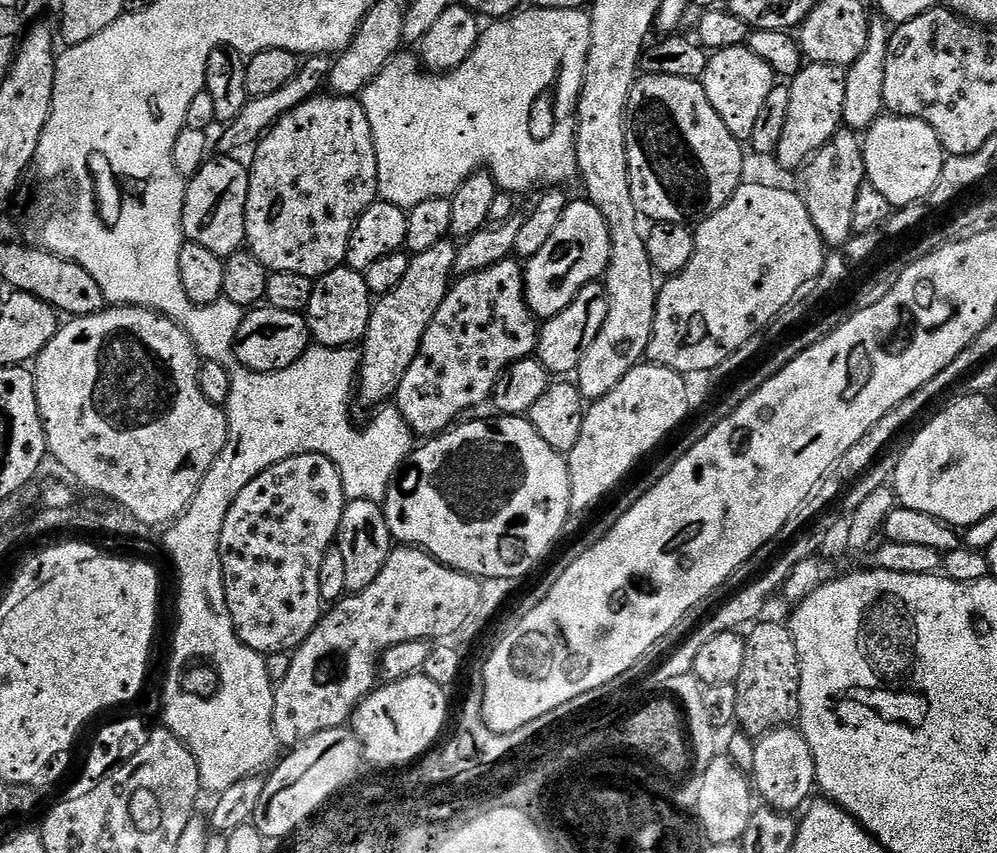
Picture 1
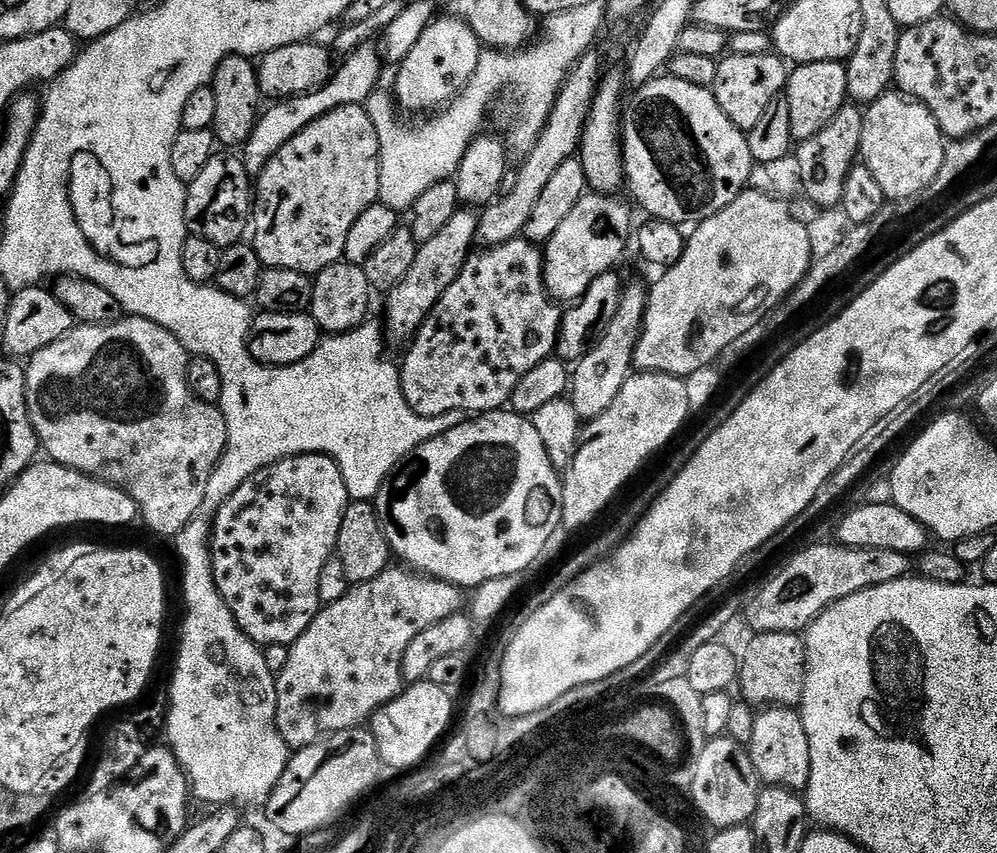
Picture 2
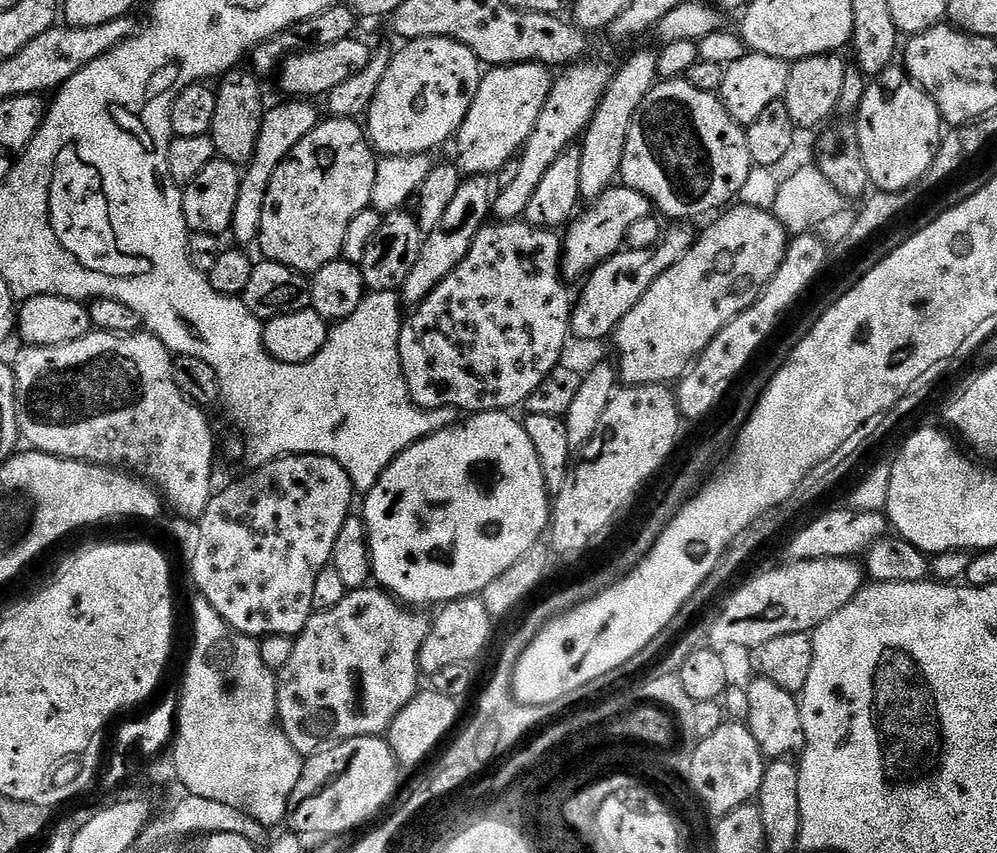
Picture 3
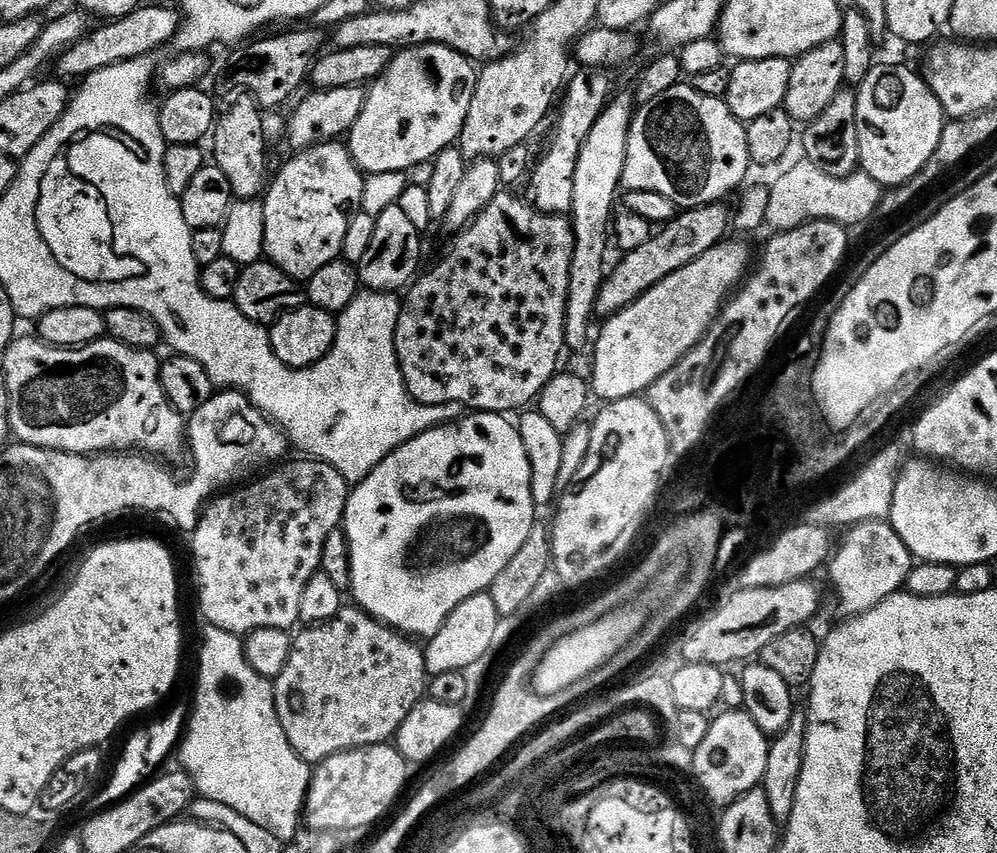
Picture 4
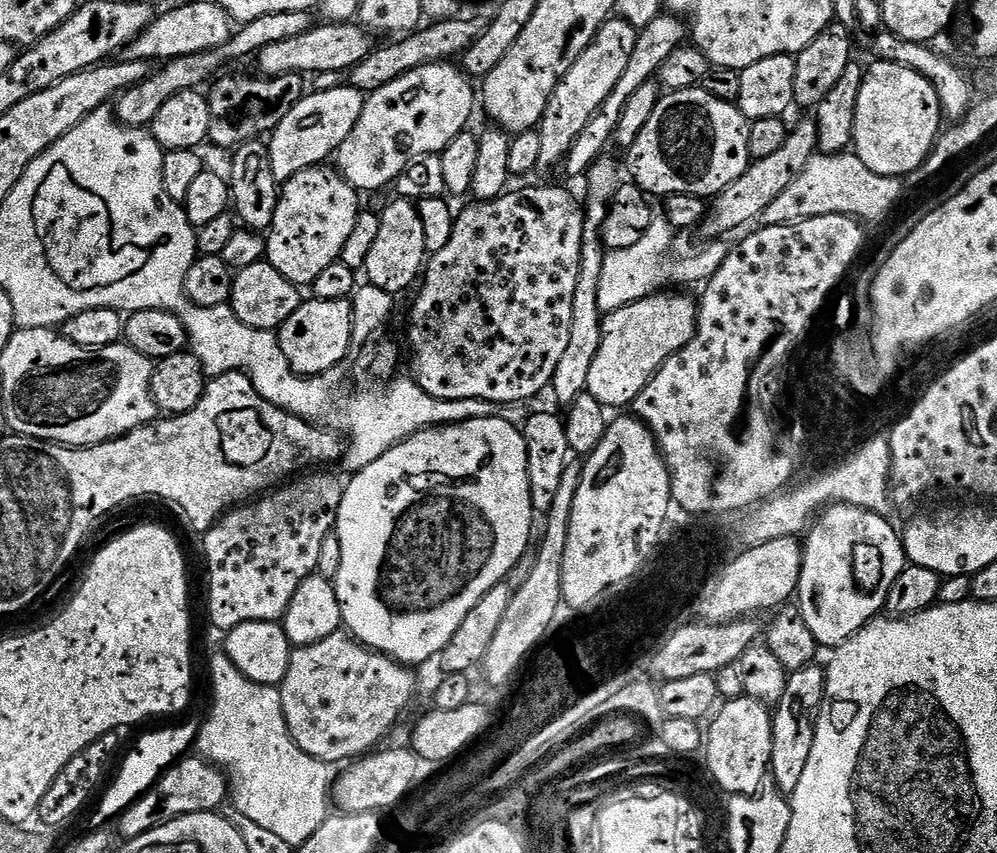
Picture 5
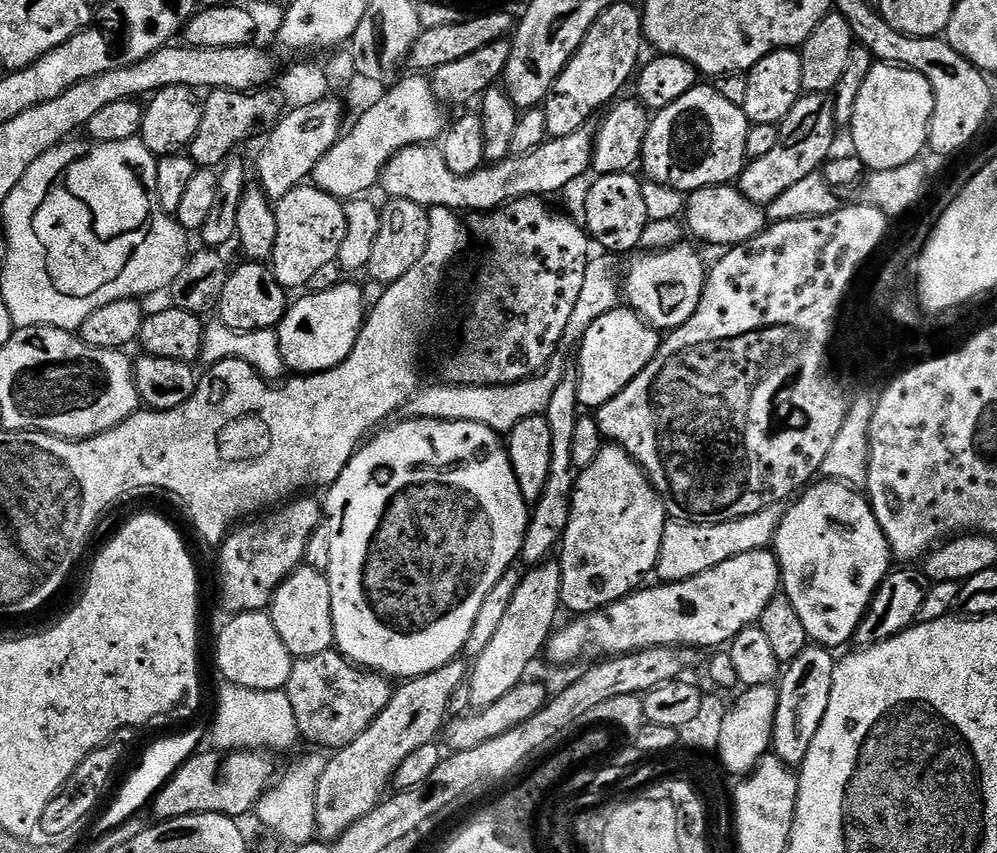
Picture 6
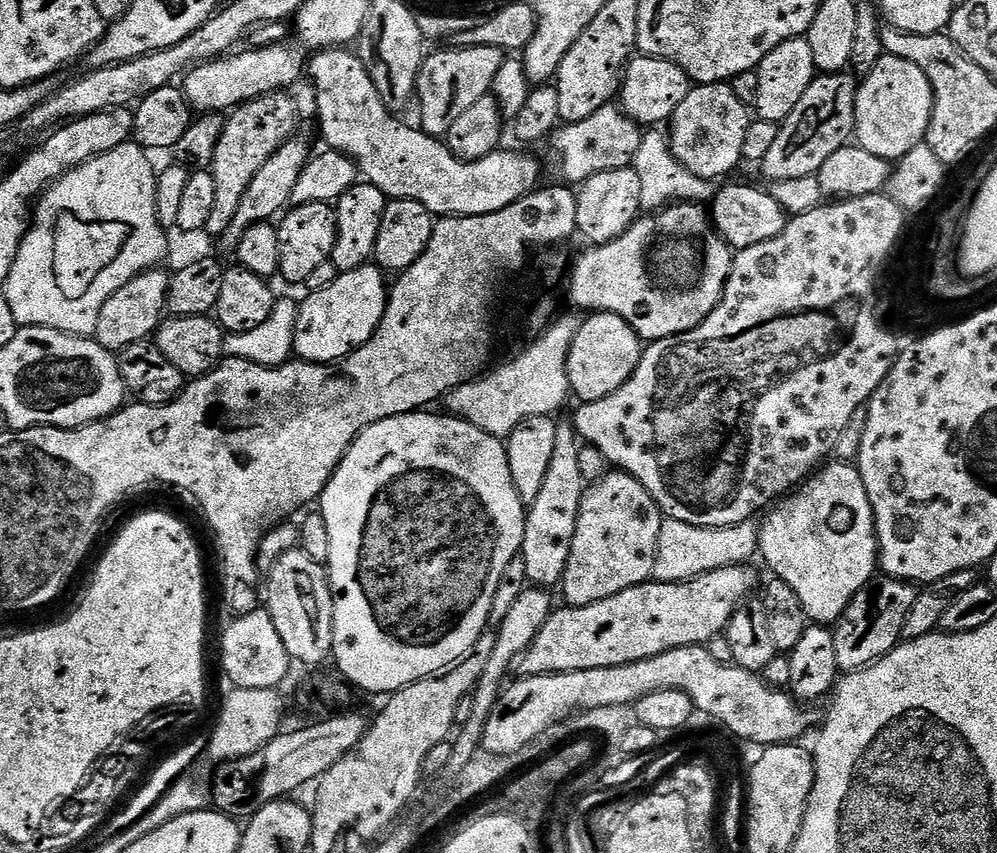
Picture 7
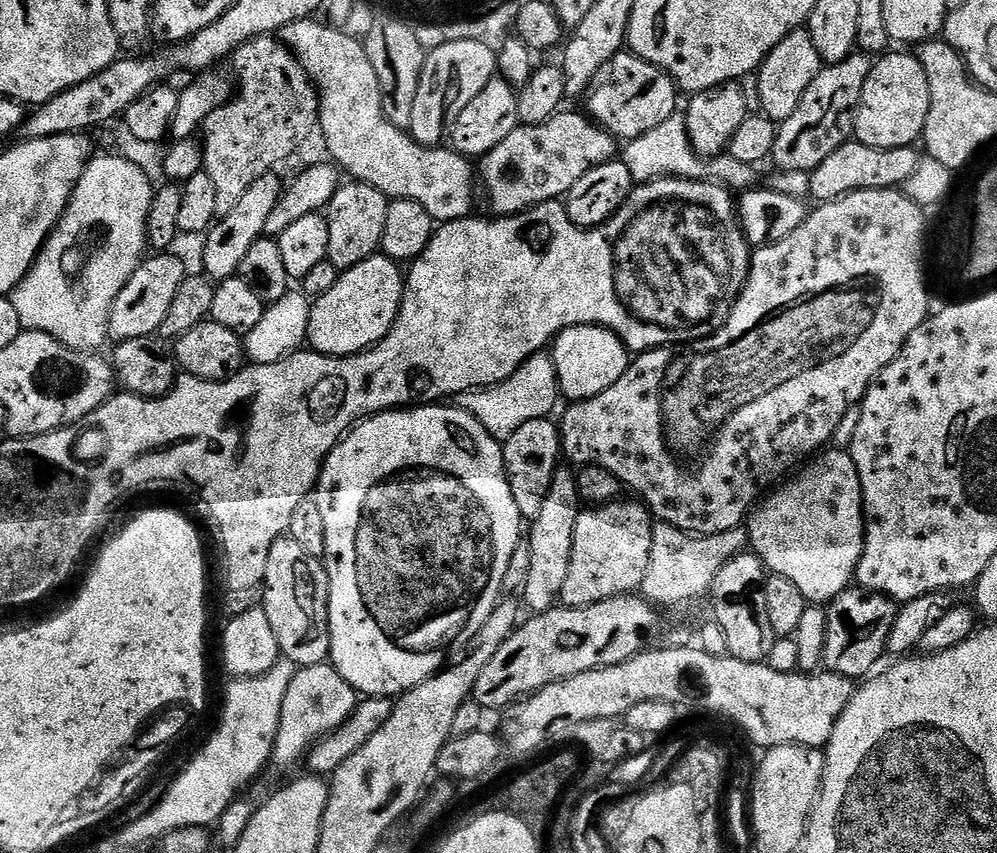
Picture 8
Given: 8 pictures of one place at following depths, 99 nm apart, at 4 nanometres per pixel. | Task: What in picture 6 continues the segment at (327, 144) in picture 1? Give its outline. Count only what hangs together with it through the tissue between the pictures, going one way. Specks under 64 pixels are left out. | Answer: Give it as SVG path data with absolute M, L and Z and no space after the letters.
M305 182L290 190L286 198L275 201L274 207L278 218L278 239L270 261L274 278L285 290L307 289L310 277L320 267L326 266L326 262L336 262L342 238L346 238L344 204L338 197L326 194L326 190Z

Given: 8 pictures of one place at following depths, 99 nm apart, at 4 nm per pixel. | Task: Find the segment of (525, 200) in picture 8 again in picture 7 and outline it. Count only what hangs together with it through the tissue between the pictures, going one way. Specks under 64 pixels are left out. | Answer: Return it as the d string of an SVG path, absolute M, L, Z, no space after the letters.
M611 103L594 110L594 114L590 114L590 118L582 118L582 122L564 124L551 137L551 144L560 159L560 172L569 180L565 181L579 186L594 178L594 174L631 168L634 154L638 154L638 146L642 146L642 128L624 113L623 108Z

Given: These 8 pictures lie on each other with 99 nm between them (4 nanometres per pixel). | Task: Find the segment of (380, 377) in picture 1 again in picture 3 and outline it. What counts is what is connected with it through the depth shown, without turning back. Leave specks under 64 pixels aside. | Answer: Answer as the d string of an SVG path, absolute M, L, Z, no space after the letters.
M472 176L460 183L458 195L450 202L442 222L438 222L438 226L425 235L418 262L414 262L414 270L410 270L406 282L398 290L405 305L415 306L423 302L436 289L438 282L442 282L442 278L446 278L446 274L453 272L458 262L466 258L472 240L478 238L478 234L489 223L493 199L494 184L489 177Z

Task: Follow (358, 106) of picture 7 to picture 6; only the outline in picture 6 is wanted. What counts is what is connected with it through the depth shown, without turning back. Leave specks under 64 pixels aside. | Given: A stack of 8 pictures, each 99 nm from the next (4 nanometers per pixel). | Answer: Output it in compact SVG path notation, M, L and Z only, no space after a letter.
M595 119L587 120L578 126L578 130L574 130L574 134L553 136L532 152L507 156L502 162L488 164L465 176L454 174L454 170L446 166L446 158L442 158L439 147L415 144L402 150L384 167L382 188L389 192L387 195L393 200L418 202L426 209L450 208L464 214L491 212L511 200L521 200L527 196L548 198L551 192L560 192L575 180L589 175L597 127Z

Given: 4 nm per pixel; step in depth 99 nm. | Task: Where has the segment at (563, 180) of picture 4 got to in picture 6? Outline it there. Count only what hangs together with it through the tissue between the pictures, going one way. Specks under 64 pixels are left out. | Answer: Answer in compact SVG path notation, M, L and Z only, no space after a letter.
M613 2L596 19L594 26L590 26L582 46L578 46L578 50L554 82L552 95L542 105L549 137L574 134L578 126L597 115L596 111L599 113L607 109L623 93L620 91L623 90L624 83L633 79L641 63L640 47L645 47L645 44L641 9L637 5L635 8L632 4Z

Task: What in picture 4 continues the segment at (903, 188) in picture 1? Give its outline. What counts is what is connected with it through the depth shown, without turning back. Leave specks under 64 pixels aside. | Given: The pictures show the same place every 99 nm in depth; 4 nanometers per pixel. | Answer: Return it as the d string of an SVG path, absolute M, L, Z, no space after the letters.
M877 63L866 74L866 78L859 84L856 92L858 102L858 150L860 151L860 168L874 182L882 186L895 186L904 184L914 174L930 162L930 154L938 150L938 138L942 138L942 130L946 123L946 117L938 98L930 90L923 75L919 71L911 72L900 64Z

